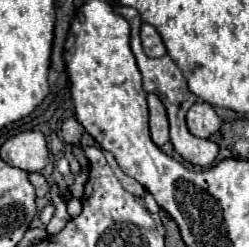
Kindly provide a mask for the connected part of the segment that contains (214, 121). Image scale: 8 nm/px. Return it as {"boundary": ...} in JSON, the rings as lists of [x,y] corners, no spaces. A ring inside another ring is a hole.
{"boundary":[[[194,103],[186,113],[188,131],[196,137],[210,137],[220,129],[220,117],[208,103]]]}

